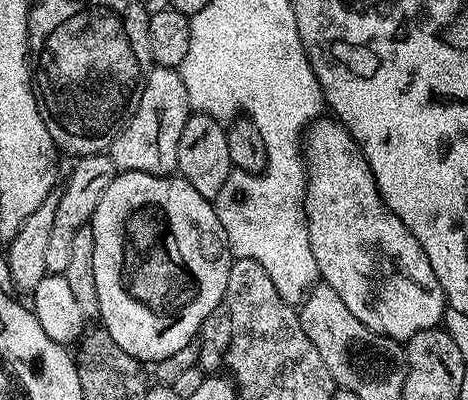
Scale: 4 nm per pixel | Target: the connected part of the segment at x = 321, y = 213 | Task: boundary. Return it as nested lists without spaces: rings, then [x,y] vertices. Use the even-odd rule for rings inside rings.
[[[323,115],[311,121],[304,134],[304,160],[306,162],[306,226],[312,255],[316,255],[319,278],[328,287],[332,287],[332,291],[336,291],[336,295],[340,295],[340,299],[344,299],[344,307],[348,307],[348,311],[352,311],[352,315],[356,315],[356,319],[360,319],[360,323],[364,323],[364,327],[368,327],[379,337],[391,337],[393,341],[404,343],[409,337],[416,335],[416,331],[441,326],[448,306],[444,291],[440,287],[440,279],[436,279],[436,271],[432,271],[432,263],[428,263],[428,255],[424,255],[424,247],[420,247],[420,243],[416,243],[416,235],[412,235],[412,231],[408,231],[408,227],[404,227],[401,219],[386,206],[376,187],[372,167],[368,167],[368,159],[358,149],[358,144],[352,139],[350,132],[330,115]]]

